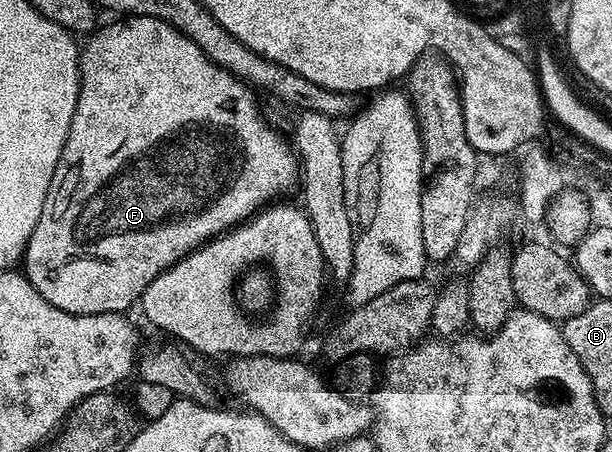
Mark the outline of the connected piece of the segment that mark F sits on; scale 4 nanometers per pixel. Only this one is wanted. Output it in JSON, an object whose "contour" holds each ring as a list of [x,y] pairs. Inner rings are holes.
{"contour":[[[144,16],[118,17],[114,19],[115,23],[110,23],[107,27],[99,26],[85,41],[80,51],[78,64],[80,65],[80,93],[76,101],[76,113],[72,113],[72,125],[68,129],[68,137],[64,141],[64,149],[60,153],[60,161],[56,165],[56,173],[52,173],[52,185],[48,189],[48,197],[44,201],[44,209],[40,221],[36,225],[36,229],[30,235],[30,240],[26,243],[24,252],[24,274],[26,280],[34,286],[36,293],[40,293],[40,297],[44,297],[44,301],[48,301],[50,305],[56,305],[56,309],[64,309],[64,313],[72,313],[73,315],[95,315],[96,313],[126,313],[129,307],[139,302],[144,293],[144,289],[148,289],[148,285],[157,275],[164,269],[168,269],[176,261],[180,261],[184,256],[193,251],[195,247],[201,247],[208,239],[213,239],[215,235],[221,235],[224,231],[238,226],[246,219],[249,219],[255,211],[267,206],[271,201],[277,200],[285,191],[295,190],[296,184],[300,179],[300,167],[296,162],[296,156],[292,150],[291,144],[286,143],[269,127],[268,124],[262,123],[262,119],[258,116],[258,103],[254,100],[255,92],[251,90],[246,83],[229,72],[218,67],[181,31],[174,28],[170,23],[164,20],[153,19]]]}

